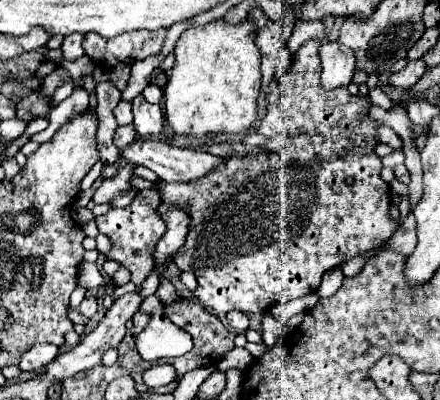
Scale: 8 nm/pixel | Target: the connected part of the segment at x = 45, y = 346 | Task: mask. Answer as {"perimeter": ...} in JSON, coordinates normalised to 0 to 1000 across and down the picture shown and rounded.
{"perimeter":[[[93,858],[93,863],[75,863],[70,873],[61,873],[43,903],[43,923],[48,928],[80,928],[93,923],[102,913],[111,913],[134,883],[130,863],[116,858]]]}

